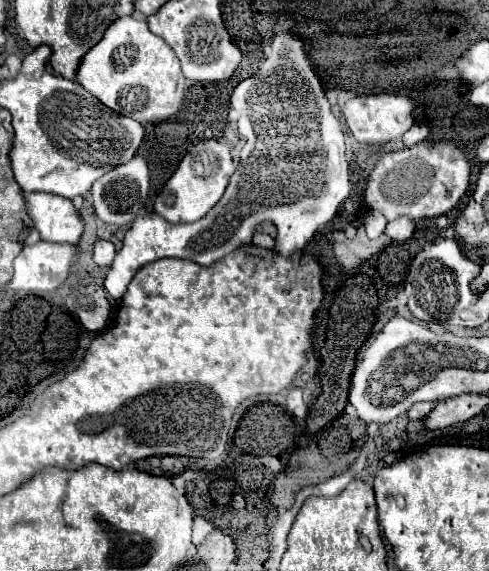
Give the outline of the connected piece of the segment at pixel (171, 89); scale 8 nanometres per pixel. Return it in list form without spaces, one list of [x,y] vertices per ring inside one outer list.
[[[124,16],[106,28],[102,40],[82,56],[76,78],[78,84],[104,106],[140,120],[142,124],[174,116],[186,92],[186,82],[172,48],[148,30],[146,20],[136,20],[132,16]]]

